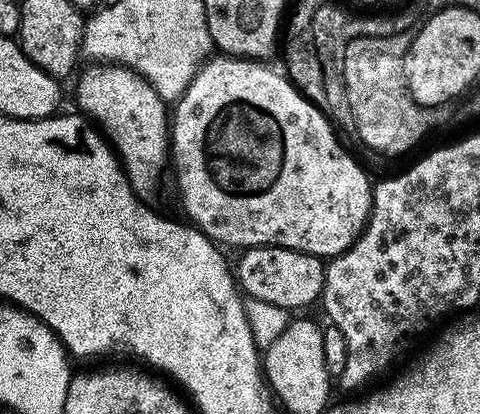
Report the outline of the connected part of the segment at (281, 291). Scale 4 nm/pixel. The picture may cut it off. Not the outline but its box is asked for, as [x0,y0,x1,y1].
[234,247,325,313]

